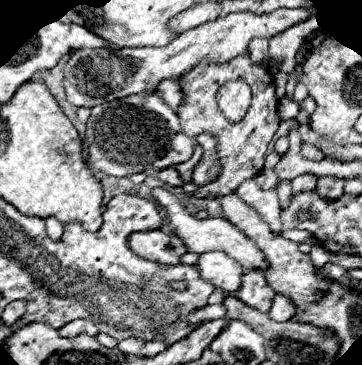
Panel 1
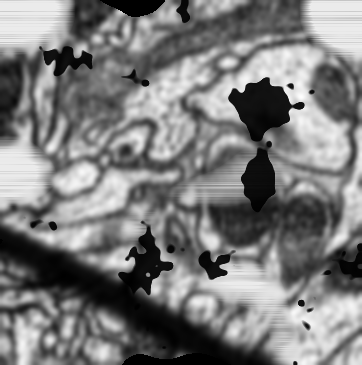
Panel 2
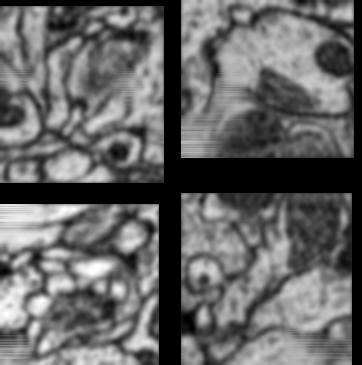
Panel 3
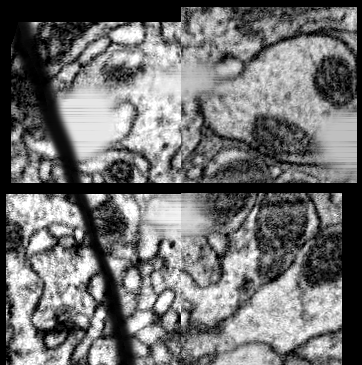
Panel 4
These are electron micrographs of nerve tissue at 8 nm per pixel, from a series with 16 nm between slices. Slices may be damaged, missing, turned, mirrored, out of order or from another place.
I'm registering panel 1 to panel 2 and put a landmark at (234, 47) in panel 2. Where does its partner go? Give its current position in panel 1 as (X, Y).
(39, 233)

